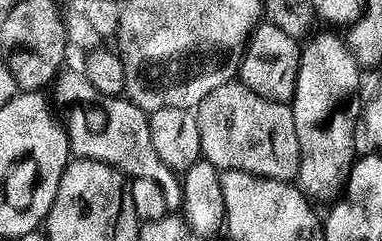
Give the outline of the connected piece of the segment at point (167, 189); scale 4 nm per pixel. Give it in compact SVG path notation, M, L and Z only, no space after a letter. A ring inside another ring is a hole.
M80 71L64 76L60 77L59 85L62 102L69 104L67 131L70 153L78 160L103 162L116 168L126 178L151 178L151 182L159 182L159 190L163 190L163 198L167 198L169 209L180 209L183 203L178 173L169 168L159 154L155 154L147 113L127 98L99 94Z

